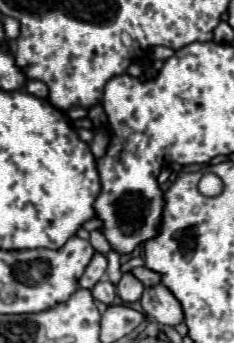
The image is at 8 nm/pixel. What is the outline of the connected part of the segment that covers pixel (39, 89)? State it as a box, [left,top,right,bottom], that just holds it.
[24,80,48,98]

